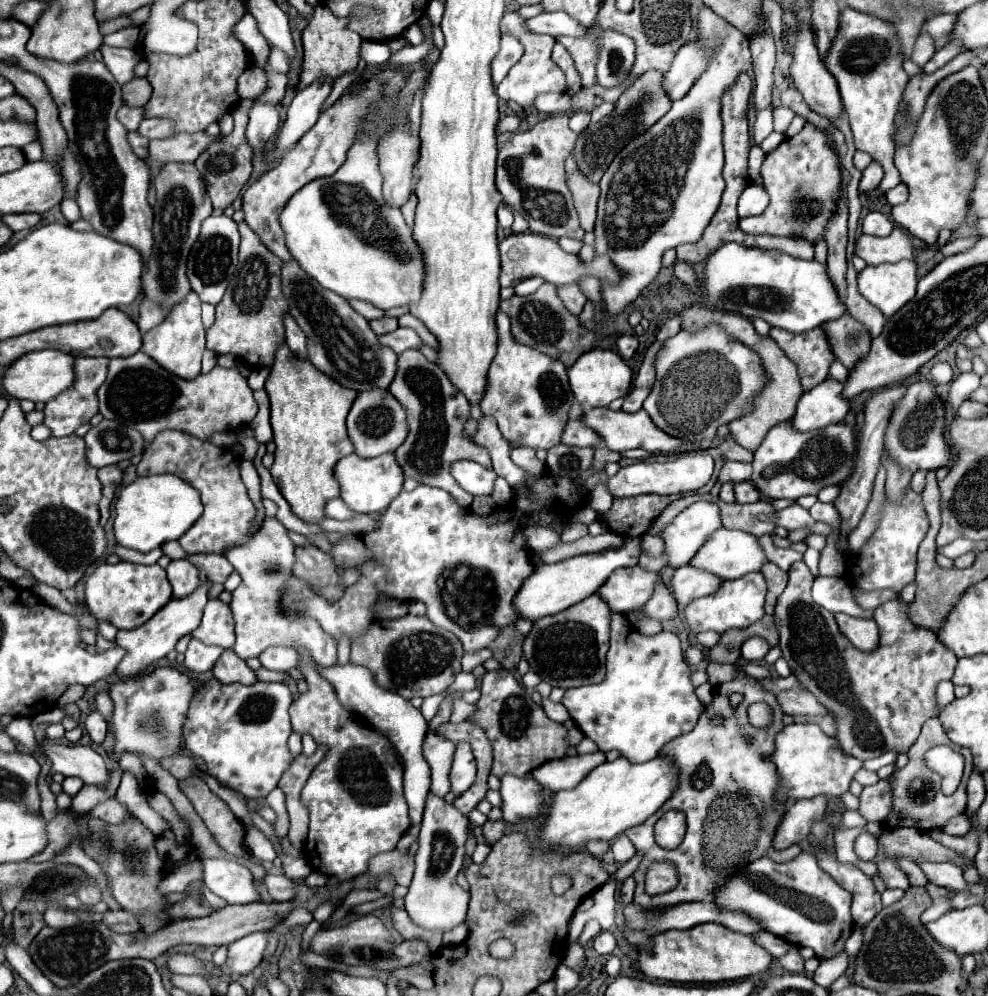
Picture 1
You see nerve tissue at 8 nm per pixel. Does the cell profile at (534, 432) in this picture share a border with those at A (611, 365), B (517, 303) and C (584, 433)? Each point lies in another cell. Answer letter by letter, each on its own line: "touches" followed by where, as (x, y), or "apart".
A: touches (569, 385)
B: touches (527, 344)
C: touches (562, 431)

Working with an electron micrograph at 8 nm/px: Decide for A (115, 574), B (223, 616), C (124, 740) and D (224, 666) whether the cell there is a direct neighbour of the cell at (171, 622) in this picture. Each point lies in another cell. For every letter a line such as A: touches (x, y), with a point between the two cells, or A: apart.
A: touches (146, 620)
B: touches (201, 618)
C: touches (136, 676)
D: apart

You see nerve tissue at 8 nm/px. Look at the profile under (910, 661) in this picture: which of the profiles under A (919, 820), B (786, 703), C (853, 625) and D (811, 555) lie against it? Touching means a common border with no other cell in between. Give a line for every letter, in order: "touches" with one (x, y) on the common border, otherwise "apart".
A: touches (920, 732)
B: touches (810, 692)
C: touches (854, 644)
D: touches (808, 568)

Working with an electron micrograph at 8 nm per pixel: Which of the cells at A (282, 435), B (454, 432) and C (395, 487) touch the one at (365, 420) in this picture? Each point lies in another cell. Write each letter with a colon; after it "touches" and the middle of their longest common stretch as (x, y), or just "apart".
A: touches (346, 424)
B: touches (406, 417)
C: touches (374, 456)

